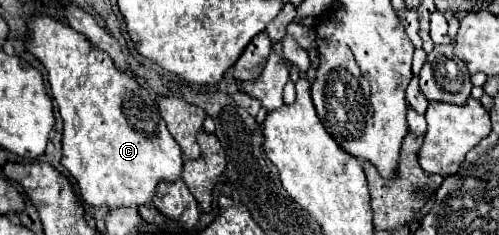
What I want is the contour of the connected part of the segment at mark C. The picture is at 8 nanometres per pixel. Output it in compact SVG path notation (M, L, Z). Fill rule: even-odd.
M32 16L30 30L32 36L28 38L26 48L48 70L50 90L64 120L62 166L74 176L84 202L96 208L106 206L108 210L152 206L156 186L160 182L180 180L184 168L182 148L168 132L166 122L158 112L156 98L146 88L140 88L130 76L122 74L106 52L92 48L92 44L70 26L50 16Z

